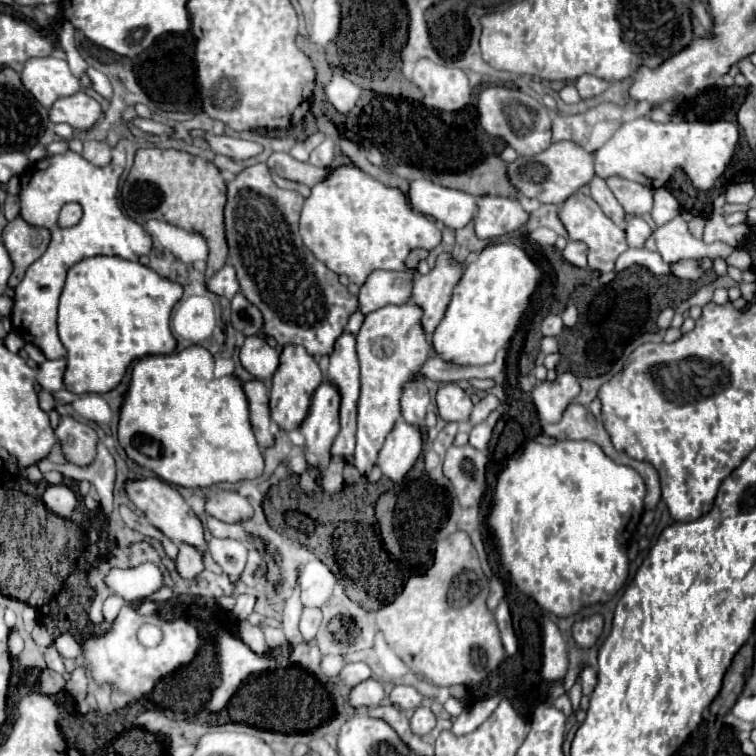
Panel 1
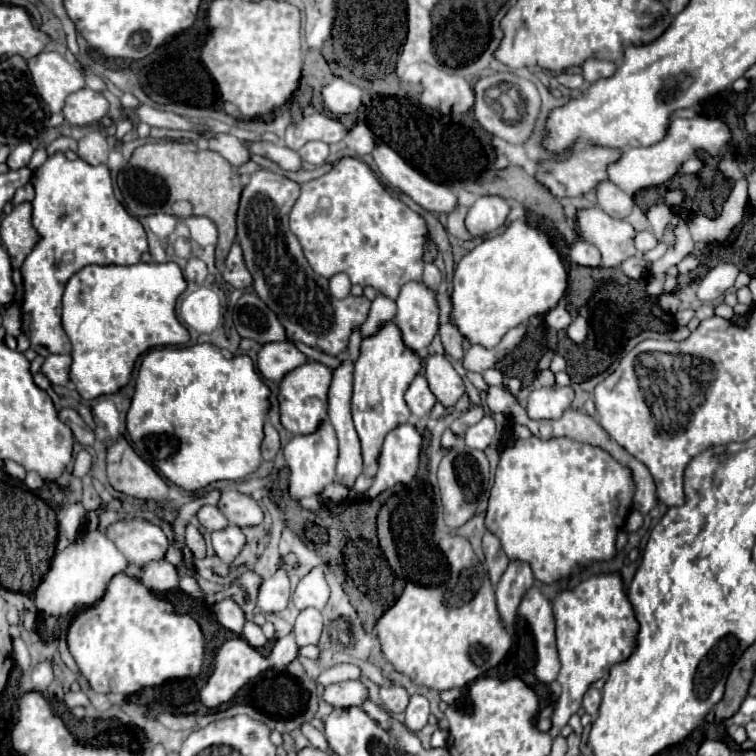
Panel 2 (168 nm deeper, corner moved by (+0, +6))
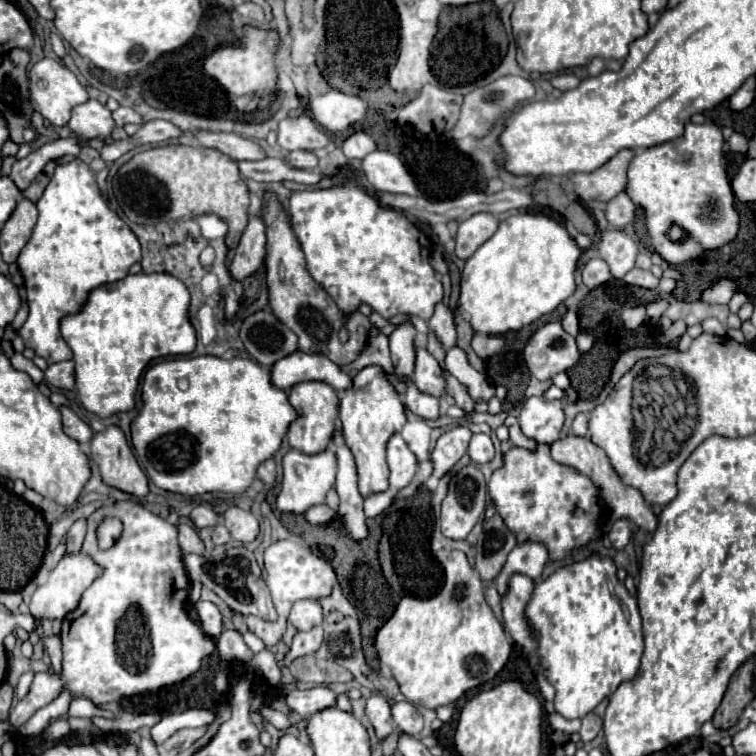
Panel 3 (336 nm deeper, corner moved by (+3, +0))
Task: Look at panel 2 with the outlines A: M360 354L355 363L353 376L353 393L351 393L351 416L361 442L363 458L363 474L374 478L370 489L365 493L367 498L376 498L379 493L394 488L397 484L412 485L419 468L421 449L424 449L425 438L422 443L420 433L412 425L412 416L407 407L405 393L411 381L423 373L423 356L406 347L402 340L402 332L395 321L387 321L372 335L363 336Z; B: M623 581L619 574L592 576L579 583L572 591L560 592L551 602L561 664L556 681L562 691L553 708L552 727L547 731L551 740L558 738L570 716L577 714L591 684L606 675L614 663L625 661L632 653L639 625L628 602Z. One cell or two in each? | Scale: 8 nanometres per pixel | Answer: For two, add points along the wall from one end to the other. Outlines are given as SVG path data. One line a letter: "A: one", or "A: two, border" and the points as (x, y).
A: two, border (411, 421), (398, 424), (385, 435), (380, 447), (374, 478)
B: one

